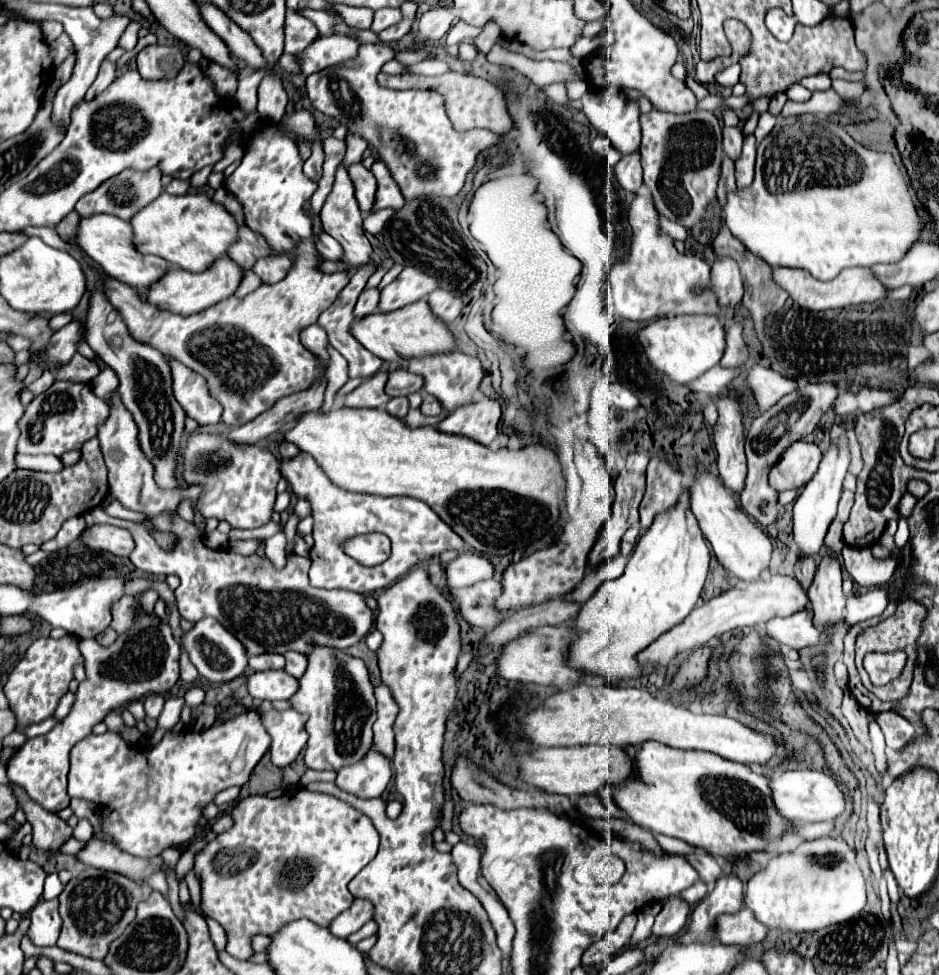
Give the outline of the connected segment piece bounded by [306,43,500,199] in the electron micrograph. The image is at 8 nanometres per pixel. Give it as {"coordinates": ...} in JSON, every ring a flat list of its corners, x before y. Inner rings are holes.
{"coordinates":[[384,43,360,45,358,55,350,63,346,61,340,67,326,67,306,77,308,99,318,111,336,117,346,125,350,133,370,141,388,165,406,199,418,195,454,197,462,189,476,155,498,143,500,135,488,129,456,131,446,117,444,101,432,91,394,91,380,87,376,75,392,55,394,51]]}

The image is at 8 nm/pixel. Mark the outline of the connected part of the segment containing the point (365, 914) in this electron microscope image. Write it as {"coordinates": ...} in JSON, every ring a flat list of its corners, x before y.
{"coordinates":[[354,899,352,907,344,913,340,913,332,923,330,923,330,933,336,937,346,939,348,935,356,933,366,921,372,919,372,903,366,899]]}

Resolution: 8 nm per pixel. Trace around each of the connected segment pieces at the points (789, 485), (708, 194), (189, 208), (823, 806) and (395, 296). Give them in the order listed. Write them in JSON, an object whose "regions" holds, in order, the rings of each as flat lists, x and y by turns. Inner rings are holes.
{"regions":[[[794,443,794,447,788,447,788,451,780,457,780,463,772,469,770,483,776,491,800,489,816,475,820,461,822,453,814,443]],[[656,109,640,115,640,125,640,161,644,169,644,185,650,189,660,215,680,223,686,229,692,229,700,223,712,199,716,199,716,185,724,157,722,125,710,111,672,115]],[[164,191,156,203,144,207,144,211,140,211,130,223,134,227,134,243,138,251,160,255,194,273,210,269,212,263,224,257,240,237,240,225,234,215,228,213,226,207,220,207,220,203,212,201,206,193,170,195]],[[786,771,780,777,772,779,772,797,776,809,794,823,814,823,814,821,832,821,846,811,844,793,838,781,820,771]],[[404,267,396,281,380,291,380,311,390,313,420,299,426,299,432,291,438,289,438,279,416,269]]]}

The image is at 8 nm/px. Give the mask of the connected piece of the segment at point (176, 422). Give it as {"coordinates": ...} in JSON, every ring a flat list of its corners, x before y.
{"coordinates":[[98,287,90,293,84,329,88,345,96,351,96,355,100,355,100,359,108,367,116,371,120,379,118,395,138,425,140,449,154,465,154,479,158,487,180,489,180,483,176,479,176,461,180,457,180,441,184,433,184,411,172,395,172,379,168,363,164,363,164,357,158,349,130,337,130,331,122,315,112,307,106,293]]}

